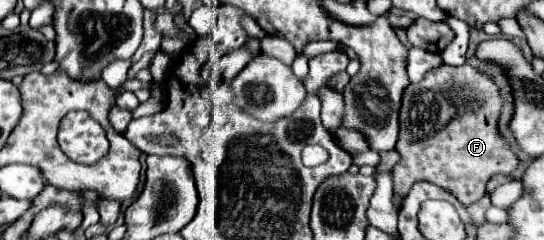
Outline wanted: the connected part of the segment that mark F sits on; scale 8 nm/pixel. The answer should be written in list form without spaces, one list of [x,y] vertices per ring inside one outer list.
[[[469,63],[461,65],[461,67],[449,67],[449,65],[441,65],[433,71],[427,73],[427,77],[417,83],[417,85],[409,85],[403,93],[403,105],[401,105],[401,113],[399,113],[399,123],[401,123],[401,133],[399,133],[399,141],[397,141],[397,151],[401,153],[401,161],[393,167],[393,183],[395,183],[395,193],[399,195],[407,195],[411,185],[417,183],[417,181],[435,181],[435,185],[441,185],[443,189],[451,191],[463,205],[471,205],[475,201],[479,201],[483,195],[485,195],[485,185],[487,181],[497,175],[497,173],[513,173],[519,165],[519,157],[511,151],[509,143],[499,135],[499,115],[501,115],[501,109],[503,109],[503,97],[499,93],[499,87],[493,83],[493,79],[485,73],[481,73],[479,69],[471,67]]]

